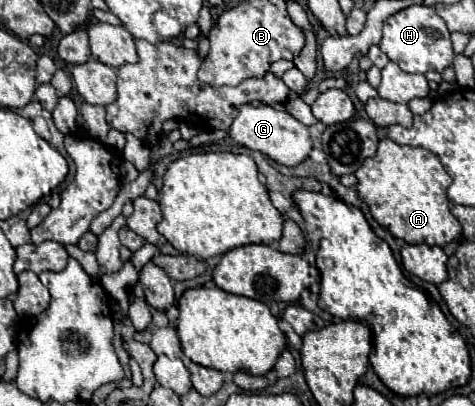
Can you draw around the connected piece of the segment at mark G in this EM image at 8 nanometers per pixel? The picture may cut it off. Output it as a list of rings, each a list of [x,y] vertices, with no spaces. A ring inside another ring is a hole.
[[[244,104],[240,108],[240,114],[236,116],[236,120],[232,122],[228,134],[240,146],[258,150],[258,152],[266,154],[268,158],[272,158],[274,162],[284,164],[284,166],[300,164],[302,160],[308,158],[308,154],[312,150],[312,138],[310,138],[308,126],[302,124],[300,120],[296,120],[294,116],[290,116],[286,110],[276,110],[272,106],[254,108],[250,104]]]

